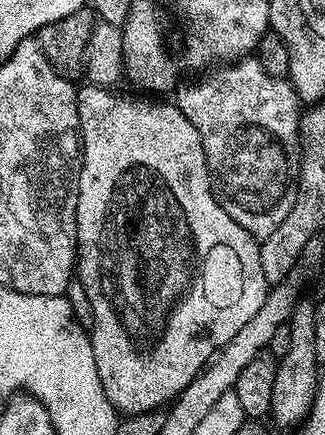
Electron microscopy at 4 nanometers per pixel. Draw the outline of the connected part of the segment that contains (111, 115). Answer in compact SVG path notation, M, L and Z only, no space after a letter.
M90 84L80 85L77 90L79 96L79 129L81 131L81 165L79 168L79 195L77 196L77 240L79 241L77 247L77 281L85 288L85 296L87 297L89 307L89 333L91 336L91 347L93 348L93 360L97 364L97 376L101 376L103 397L110 405L112 402L120 410L120 415L126 416L128 414L140 414L141 412L158 410L174 402L178 398L179 393L219 353L220 348L225 344L229 344L229 340L233 340L233 336L237 336L238 330L249 320L253 320L253 316L257 316L257 312L261 312L261 304L265 304L269 287L265 280L265 272L261 272L259 242L252 234L245 232L245 228L241 228L241 224L237 224L237 220L233 220L233 216L229 216L223 211L219 199L215 196L211 184L211 173L207 171L205 152L203 151L201 136L197 132L197 128L193 128L193 124L189 124L189 120L179 111L178 105L171 103L170 106L169 103L163 102L167 100L152 100L147 96L139 96L143 98L130 98L127 94L114 94L115 92L114 89L105 86L92 86Z

